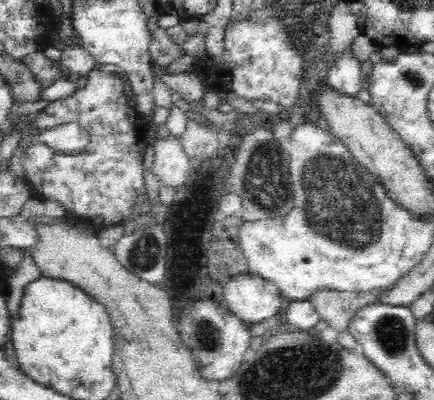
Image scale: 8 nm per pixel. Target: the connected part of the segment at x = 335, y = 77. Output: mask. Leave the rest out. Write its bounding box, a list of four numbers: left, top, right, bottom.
[327,52,366,100]

